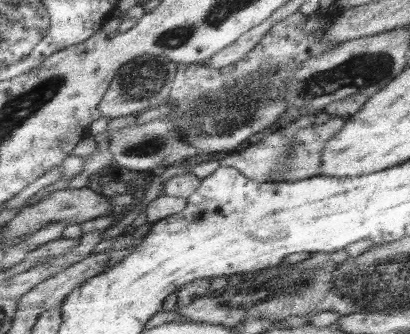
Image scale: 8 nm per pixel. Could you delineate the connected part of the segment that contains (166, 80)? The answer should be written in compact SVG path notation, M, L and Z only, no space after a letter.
M146 54L129 61L113 78L111 86L102 99L100 111L102 116L120 118L130 114L140 114L152 107L158 107L168 102L173 89L177 67L179 65L166 56Z

